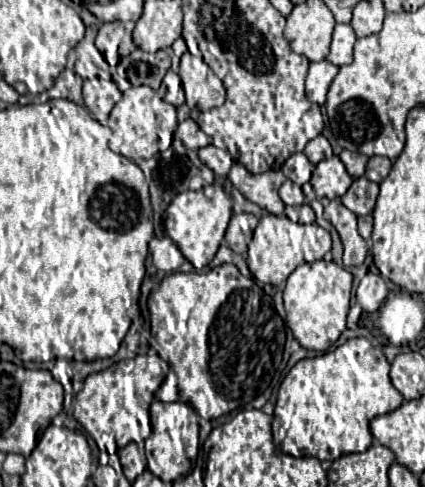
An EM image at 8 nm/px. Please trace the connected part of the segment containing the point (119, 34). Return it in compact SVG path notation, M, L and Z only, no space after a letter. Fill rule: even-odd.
M111 22L103 25L96 36L95 45L110 67L116 67L121 58L137 47L132 40L134 22Z

